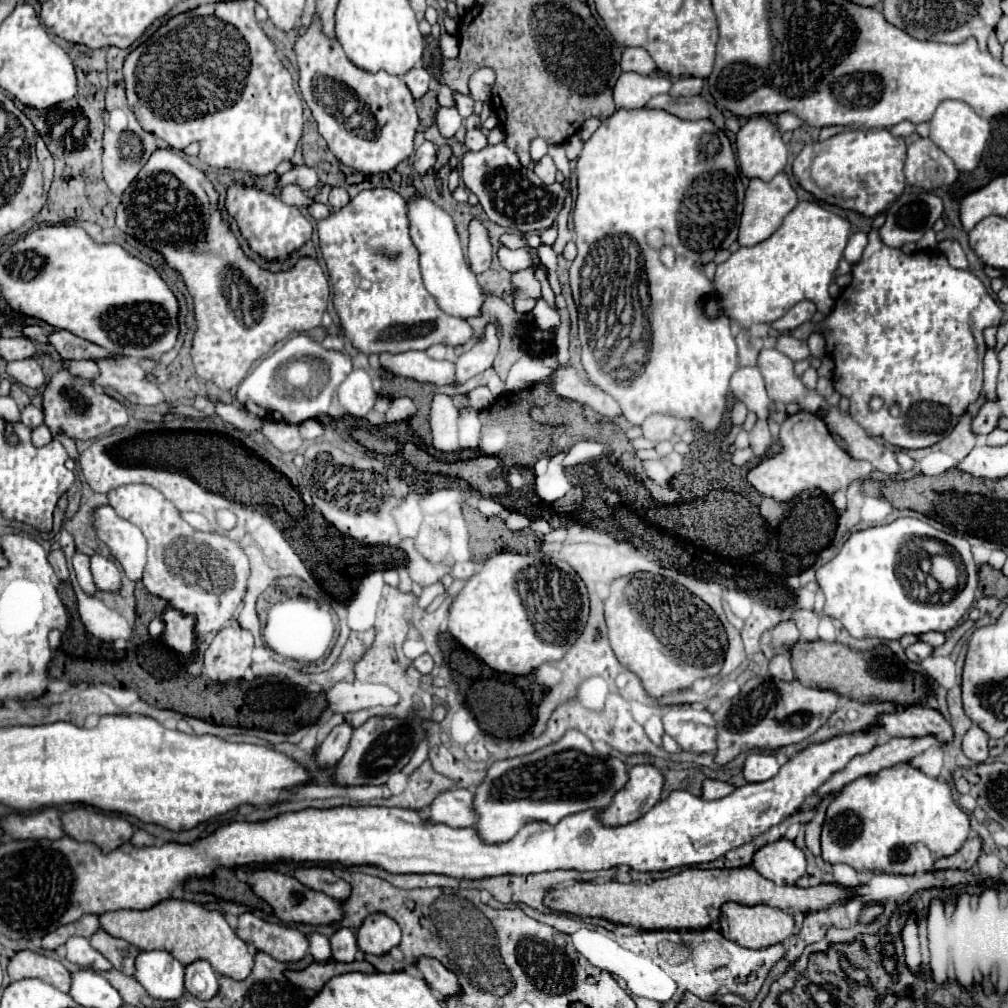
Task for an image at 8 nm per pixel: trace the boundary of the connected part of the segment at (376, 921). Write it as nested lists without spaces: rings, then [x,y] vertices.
[[[382,912],[366,916],[362,926],[356,930],[358,948],[366,954],[386,954],[400,942],[400,926]]]

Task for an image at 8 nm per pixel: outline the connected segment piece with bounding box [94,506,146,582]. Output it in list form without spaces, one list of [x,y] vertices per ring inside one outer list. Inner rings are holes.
[[[110,506],[96,508],[96,532],[110,546],[112,556],[122,564],[130,580],[140,580],[146,566],[146,538],[134,524],[116,516]]]

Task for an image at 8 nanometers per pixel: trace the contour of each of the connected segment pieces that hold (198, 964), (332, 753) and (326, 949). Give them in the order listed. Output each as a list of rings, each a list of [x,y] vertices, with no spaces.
[[[194,960],[186,966],[186,990],[200,1000],[210,1000],[218,992],[218,976],[206,960]]]
[[[346,722],[340,724],[340,726],[336,726],[328,734],[328,738],[320,744],[320,748],[318,748],[318,754],[316,754],[318,766],[332,766],[332,764],[340,762],[342,756],[344,756],[344,752],[348,750],[352,732],[354,732],[354,728],[350,724],[346,724]]]
[[[312,932],[308,936],[308,942],[310,942],[310,954],[314,956],[316,962],[330,960],[330,942],[328,942],[326,936],[322,936],[318,932]]]

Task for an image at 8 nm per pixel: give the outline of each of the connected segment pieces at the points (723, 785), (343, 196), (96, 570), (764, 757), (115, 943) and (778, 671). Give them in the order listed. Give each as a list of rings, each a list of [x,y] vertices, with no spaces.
[[[704,780],[702,786],[702,798],[706,800],[716,800],[716,798],[724,798],[728,794],[732,794],[736,790],[734,784],[728,782],[720,782],[720,780]]]
[[[332,188],[332,192],[330,192],[330,204],[332,204],[334,210],[344,208],[348,204],[348,200],[350,198],[348,198],[348,192],[344,188]]]
[[[94,554],[94,556],[90,556],[90,570],[92,570],[98,590],[106,592],[106,590],[120,588],[120,572],[112,560],[108,560],[100,554]]]
[[[754,750],[748,754],[744,764],[744,778],[746,782],[764,782],[776,776],[780,764],[772,752]]]
[[[98,928],[92,938],[90,938],[90,944],[92,948],[96,948],[102,956],[106,956],[112,966],[128,976],[134,974],[134,958],[138,954],[138,948],[128,944],[126,940],[120,940],[120,938],[114,938],[110,936],[108,932],[104,932],[102,928]]]
[[[788,654],[774,656],[774,658],[768,662],[768,672],[770,672],[774,678],[780,678],[780,680],[792,680],[794,674],[792,674],[792,666],[790,666],[790,656],[788,656]]]

